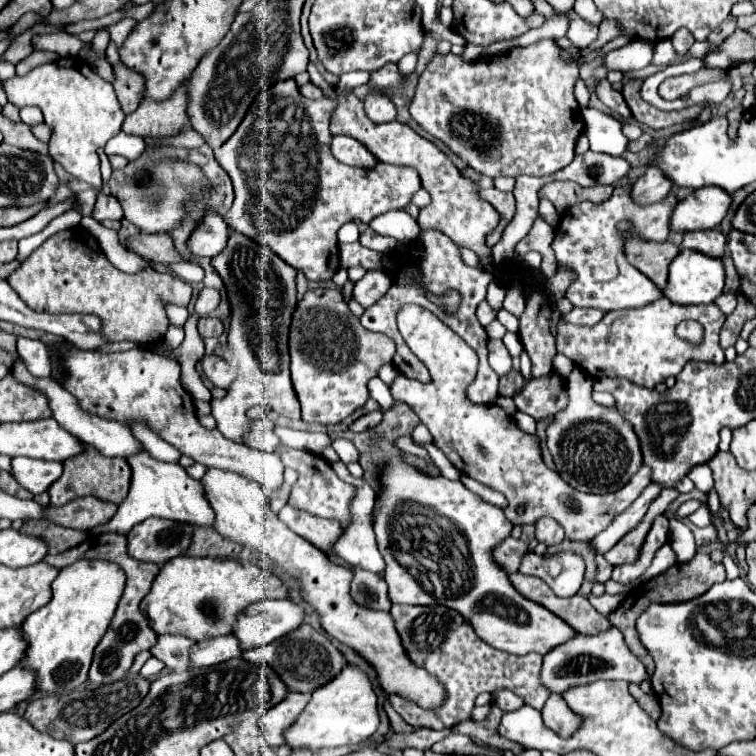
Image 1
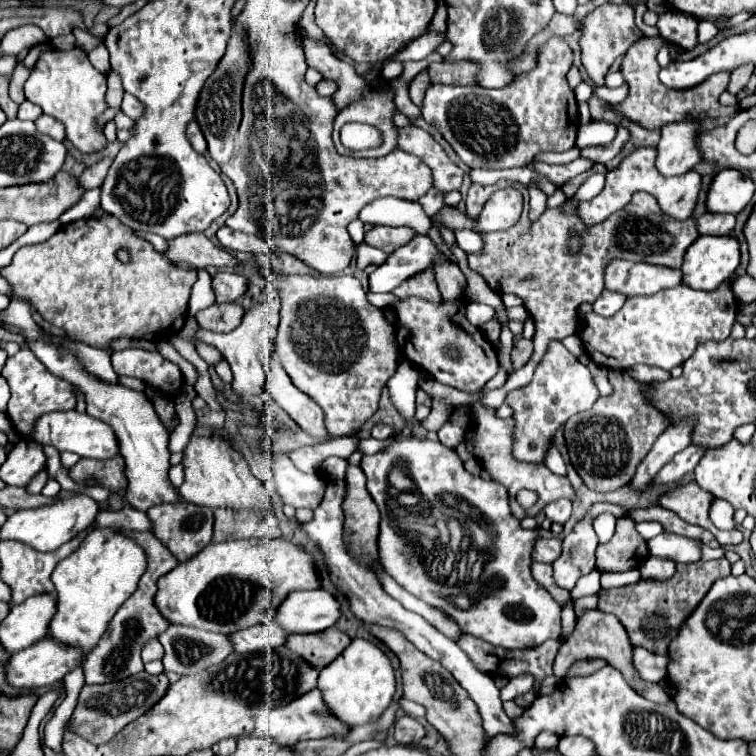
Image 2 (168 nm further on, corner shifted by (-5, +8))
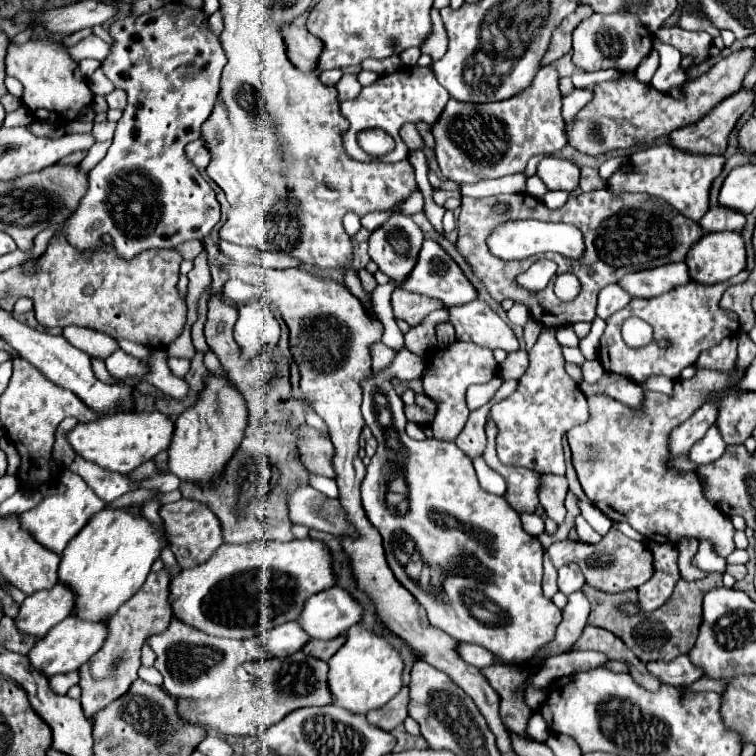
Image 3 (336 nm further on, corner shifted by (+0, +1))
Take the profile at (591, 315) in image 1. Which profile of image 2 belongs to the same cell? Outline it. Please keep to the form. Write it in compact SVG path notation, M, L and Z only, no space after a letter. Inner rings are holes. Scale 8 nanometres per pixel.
M603 291L601 295L599 295L599 299L593 303L593 311L597 313L597 315L601 315L601 317L611 317L611 315L615 315L621 307L623 307L623 303L625 303L625 295L621 295L621 293L617 293L617 291Z

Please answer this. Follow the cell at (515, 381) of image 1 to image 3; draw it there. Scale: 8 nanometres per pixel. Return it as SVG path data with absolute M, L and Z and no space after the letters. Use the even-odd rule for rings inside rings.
M528 320L528 324L524 326L524 344L526 344L526 350L530 350L534 346L534 342L536 342L536 338L538 338L540 332L542 332L540 324Z

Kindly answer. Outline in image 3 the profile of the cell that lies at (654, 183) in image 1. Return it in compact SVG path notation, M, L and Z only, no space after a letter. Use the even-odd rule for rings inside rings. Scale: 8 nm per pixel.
M740 90L728 96L700 122L670 132L670 146L678 146L678 150L690 150L690 154L722 154L726 150L730 130L752 106L752 100L754 90Z

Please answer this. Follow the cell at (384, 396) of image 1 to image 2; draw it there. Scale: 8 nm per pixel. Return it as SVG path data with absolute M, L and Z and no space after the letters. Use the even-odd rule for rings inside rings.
M407 359L401 361L395 377L391 383L387 383L387 389L391 393L391 401L397 407L397 411L407 419L413 421L415 415L415 391L417 391L417 367L413 367Z

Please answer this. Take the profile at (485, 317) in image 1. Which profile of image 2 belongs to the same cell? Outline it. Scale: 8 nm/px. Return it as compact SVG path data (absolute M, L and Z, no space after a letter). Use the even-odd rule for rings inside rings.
M467 303L467 319L475 327L483 327L493 317L493 309L483 303Z

